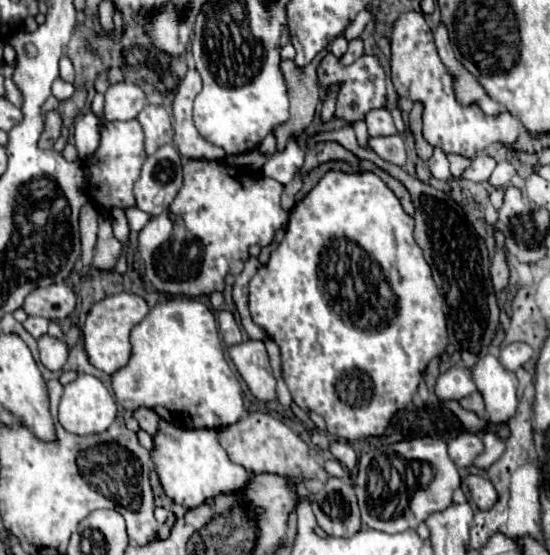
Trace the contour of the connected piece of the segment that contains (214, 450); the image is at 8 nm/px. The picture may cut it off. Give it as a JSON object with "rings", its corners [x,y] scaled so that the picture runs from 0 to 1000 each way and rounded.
{"rings":[[[289,757],[289,771],[278,786],[275,829],[289,854],[293,876],[307,897],[336,915],[355,915],[398,886],[431,886],[445,879],[456,850],[442,840],[416,832],[409,811],[395,793],[395,778],[380,771],[329,771],[304,757]]]}

